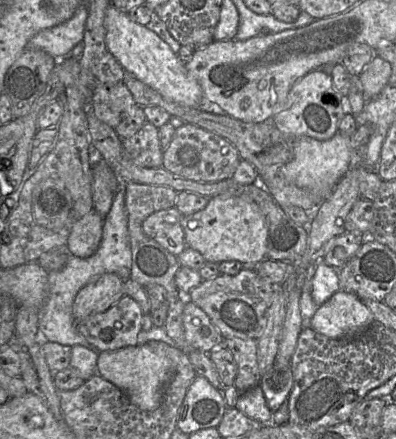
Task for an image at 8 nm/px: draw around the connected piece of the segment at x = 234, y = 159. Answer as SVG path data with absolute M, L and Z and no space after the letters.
M191 123L177 128L163 152L162 167L188 180L218 182L231 178L241 160L237 149L225 138Z

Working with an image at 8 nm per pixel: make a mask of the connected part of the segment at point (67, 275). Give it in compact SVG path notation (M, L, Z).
M119 186L114 194L111 209L104 218L101 242L96 252L88 258L69 255L66 265L61 270L49 272L47 301L38 311L39 339L70 347L82 345L96 350L76 328L73 316L75 297L81 288L105 273L114 273L122 280L127 280L130 277L131 267L132 254L127 225L125 191L123 187Z

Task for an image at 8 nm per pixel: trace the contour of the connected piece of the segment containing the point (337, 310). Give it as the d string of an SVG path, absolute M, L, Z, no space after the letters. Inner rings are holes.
M339 290L318 306L310 328L332 339L349 339L367 329L375 318L356 295Z

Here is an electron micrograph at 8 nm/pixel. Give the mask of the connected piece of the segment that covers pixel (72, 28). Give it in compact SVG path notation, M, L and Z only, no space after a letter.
M80 5L66 22L39 31L27 43L26 50L42 50L60 60L83 40L88 10Z

